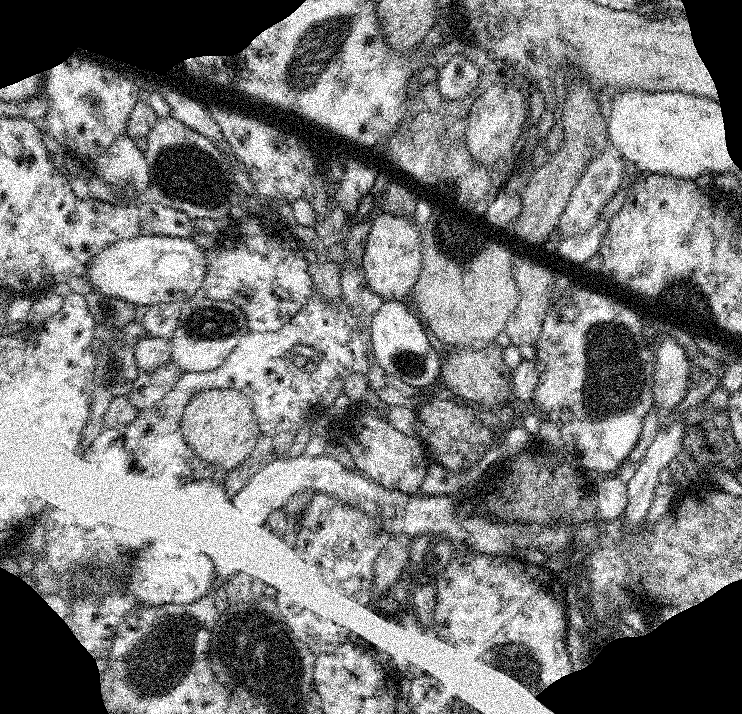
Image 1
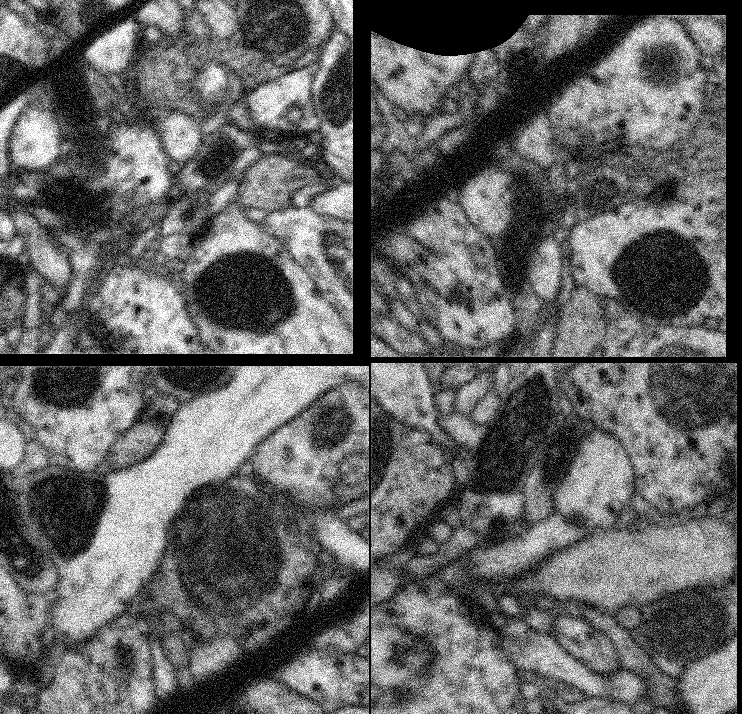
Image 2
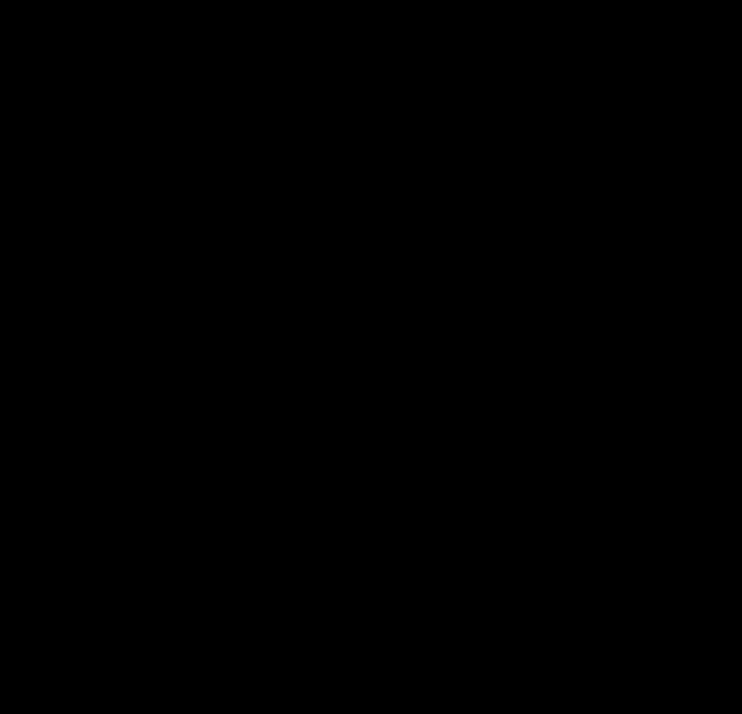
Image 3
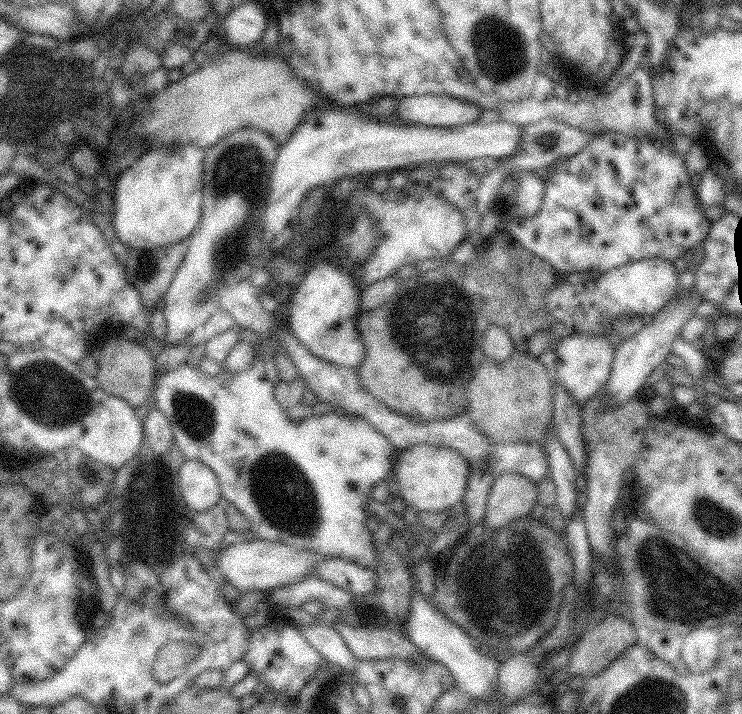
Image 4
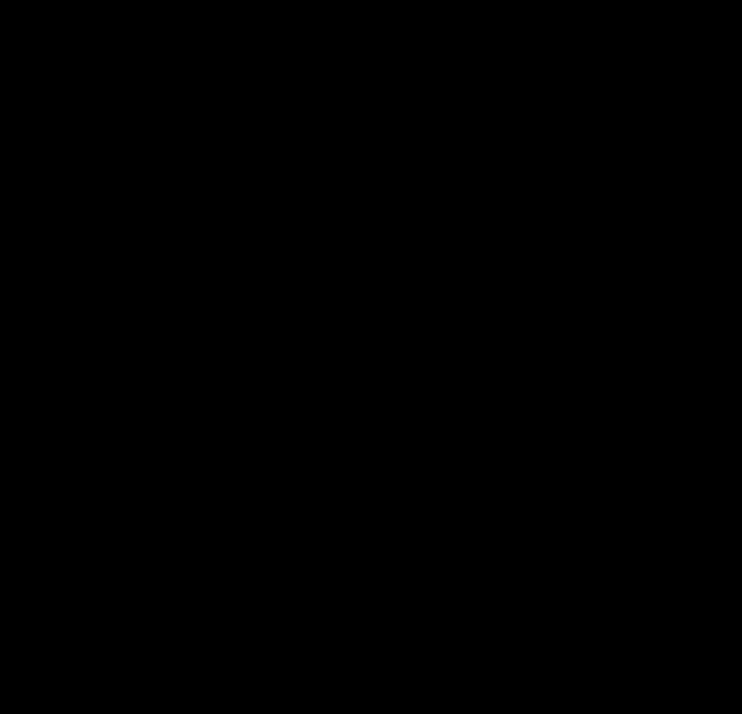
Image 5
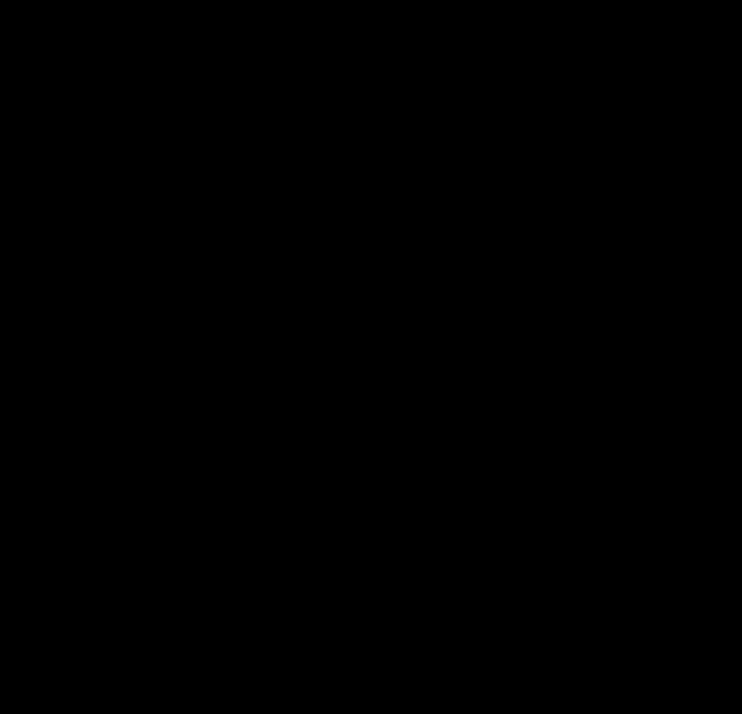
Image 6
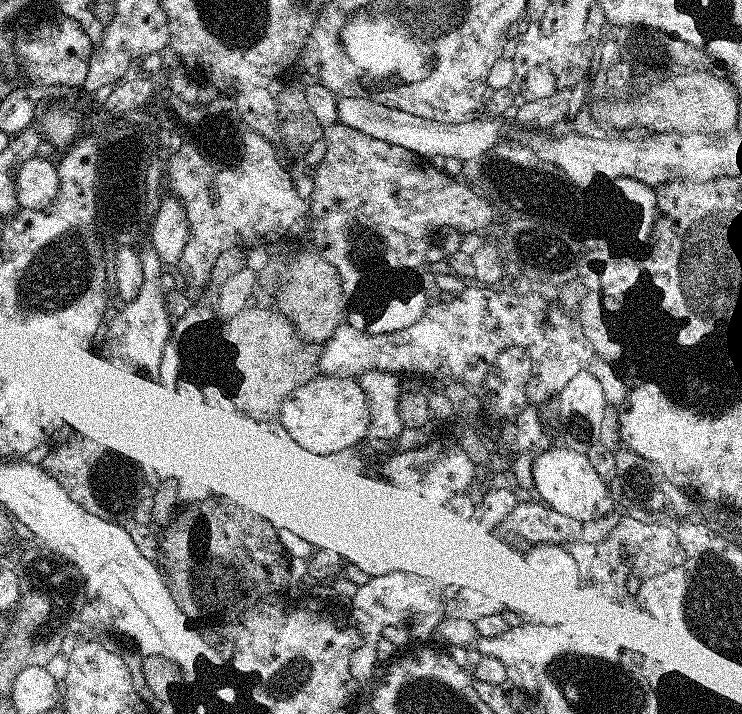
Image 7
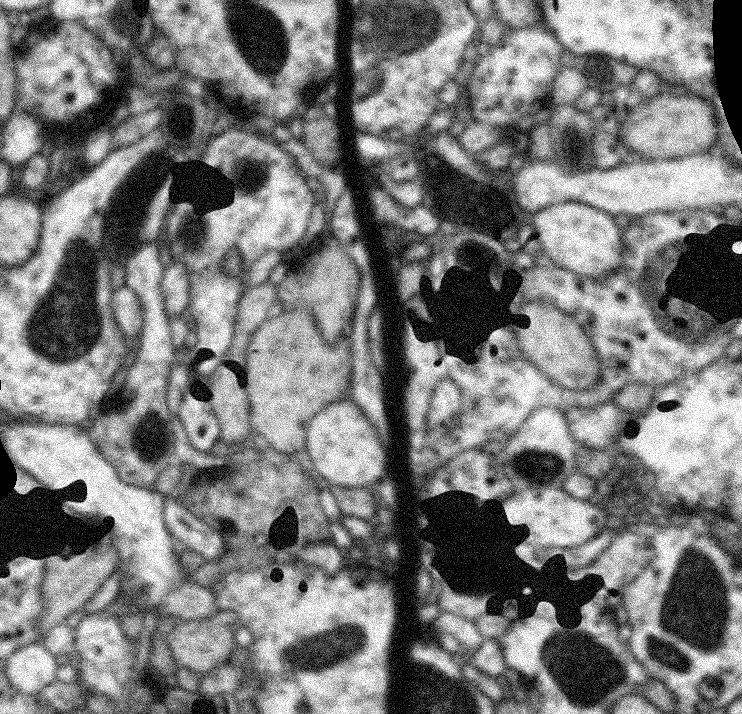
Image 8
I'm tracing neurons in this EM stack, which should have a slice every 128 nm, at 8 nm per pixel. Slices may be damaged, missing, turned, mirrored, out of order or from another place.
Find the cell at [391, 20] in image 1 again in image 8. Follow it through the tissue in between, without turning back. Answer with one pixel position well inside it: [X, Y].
[201, 645]

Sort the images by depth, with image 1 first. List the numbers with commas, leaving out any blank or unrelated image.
1, 8, 7, 2, 4

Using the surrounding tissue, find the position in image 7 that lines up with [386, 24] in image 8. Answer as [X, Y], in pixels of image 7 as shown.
[425, 5]

